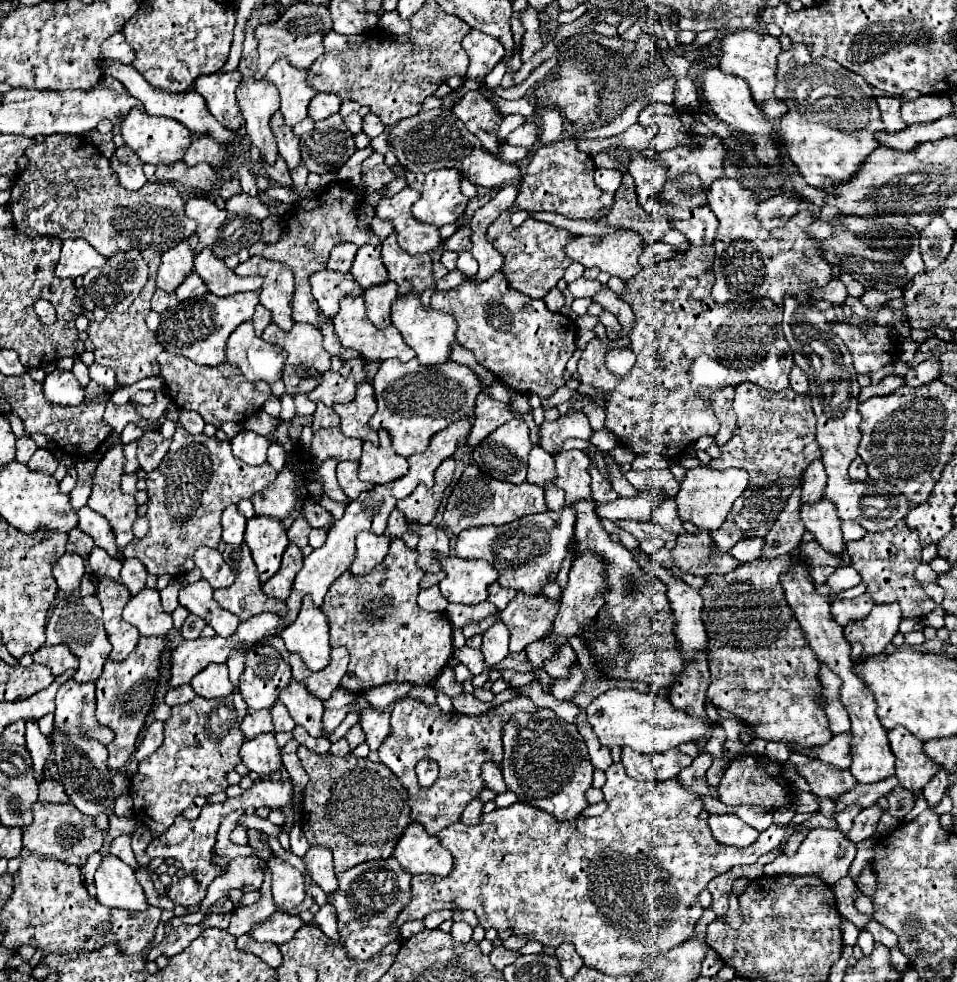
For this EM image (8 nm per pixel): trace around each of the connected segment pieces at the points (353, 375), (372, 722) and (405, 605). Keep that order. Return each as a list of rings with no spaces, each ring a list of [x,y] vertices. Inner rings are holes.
[[[362,356],[348,360],[342,370],[338,372],[326,372],[324,382],[318,384],[316,390],[308,394],[310,400],[314,402],[324,402],[326,406],[332,404],[346,404],[352,402],[356,396],[356,386],[370,382],[368,372],[366,372],[366,360]]]
[[[356,698],[356,708],[360,710],[360,726],[366,732],[366,744],[370,750],[378,750],[380,744],[390,734],[390,714],[376,712],[364,698]]]
[[[392,538],[390,552],[384,562],[376,566],[366,576],[354,576],[352,572],[342,574],[330,586],[330,592],[324,598],[322,610],[330,622],[330,646],[344,646],[350,652],[348,672],[344,674],[340,686],[350,692],[364,692],[374,686],[382,686],[388,682],[408,682],[408,684],[428,684],[434,680],[442,668],[452,658],[452,624],[444,612],[426,612],[416,604],[416,596],[420,592],[418,582],[424,576],[424,570],[416,564],[418,552],[406,548],[402,538]],[[384,598],[392,600],[392,606],[384,606]]]

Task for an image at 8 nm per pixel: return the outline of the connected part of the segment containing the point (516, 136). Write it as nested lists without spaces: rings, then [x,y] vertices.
[[[528,120],[520,128],[508,134],[506,144],[516,144],[516,146],[532,146],[540,136],[540,126],[534,120]]]

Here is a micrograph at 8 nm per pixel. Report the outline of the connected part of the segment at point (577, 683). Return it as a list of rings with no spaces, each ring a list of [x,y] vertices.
[[[574,664],[570,668],[570,676],[568,678],[564,678],[564,680],[550,678],[550,692],[560,702],[574,700],[574,696],[580,692],[580,686],[582,686],[582,668],[578,664]]]

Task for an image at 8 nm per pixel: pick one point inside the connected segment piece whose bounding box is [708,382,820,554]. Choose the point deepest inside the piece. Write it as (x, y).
(775, 438)

